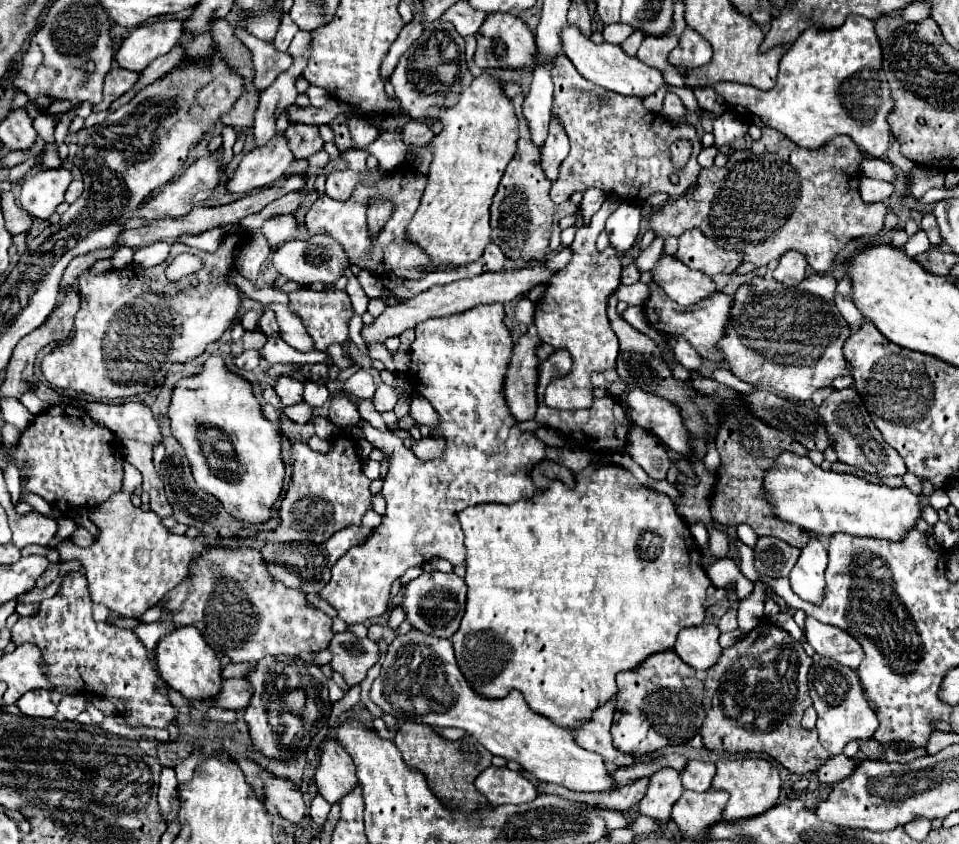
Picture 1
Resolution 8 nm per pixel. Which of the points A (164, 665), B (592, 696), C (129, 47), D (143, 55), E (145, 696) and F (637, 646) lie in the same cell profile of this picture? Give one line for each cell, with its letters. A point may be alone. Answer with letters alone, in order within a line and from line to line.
A
B F
C D
E

